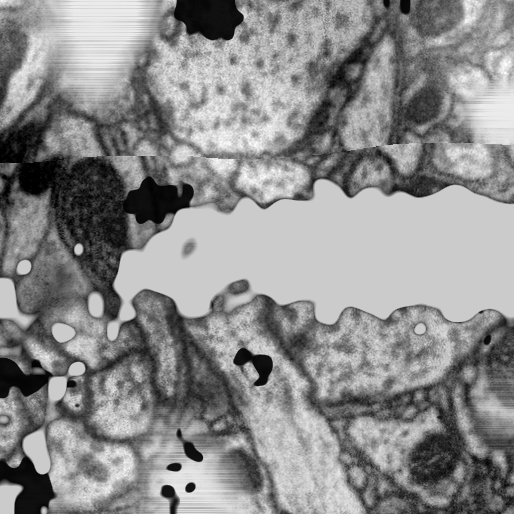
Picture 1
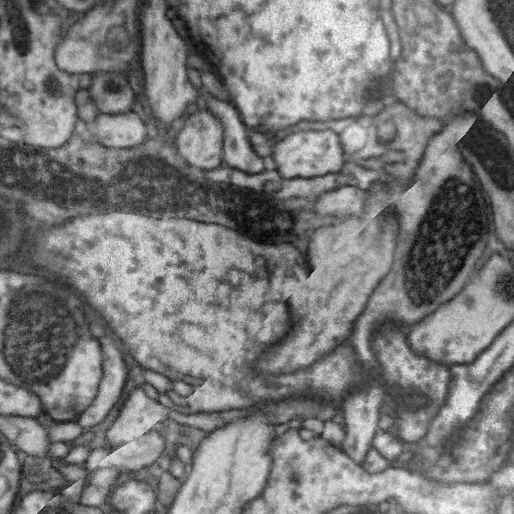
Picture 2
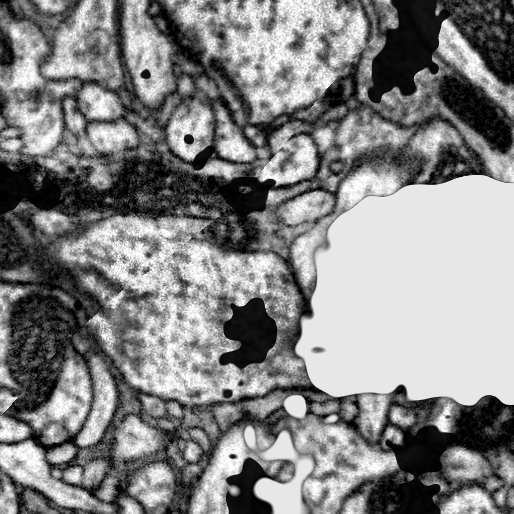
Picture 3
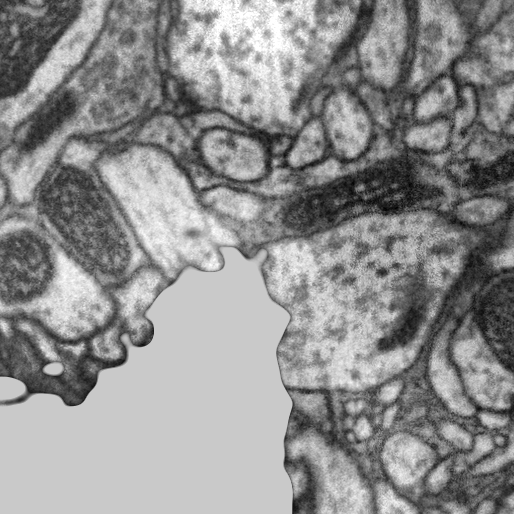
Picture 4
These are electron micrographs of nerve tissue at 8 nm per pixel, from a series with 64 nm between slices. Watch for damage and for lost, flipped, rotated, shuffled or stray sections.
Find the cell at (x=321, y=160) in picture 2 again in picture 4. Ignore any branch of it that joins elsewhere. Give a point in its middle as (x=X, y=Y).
(x=241, y=157)

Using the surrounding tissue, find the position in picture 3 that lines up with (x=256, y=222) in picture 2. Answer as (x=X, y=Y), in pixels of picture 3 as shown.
(x=231, y=233)

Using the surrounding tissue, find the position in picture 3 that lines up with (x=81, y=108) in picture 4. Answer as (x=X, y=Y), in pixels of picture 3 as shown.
(x=438, y=98)

